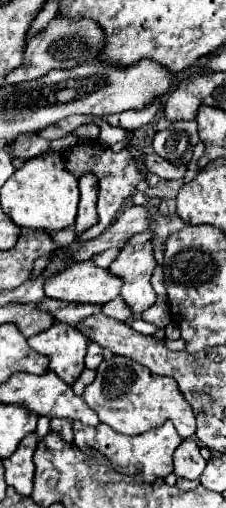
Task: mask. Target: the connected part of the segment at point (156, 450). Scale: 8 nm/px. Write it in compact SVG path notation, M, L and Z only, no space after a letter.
M165 422L163 426L139 436L123 436L107 424L99 424L97 428L93 428L93 448L107 456L121 472L143 474L145 482L155 482L157 478L165 478L169 472L173 472L173 452L181 442L183 440L175 432L173 422Z

